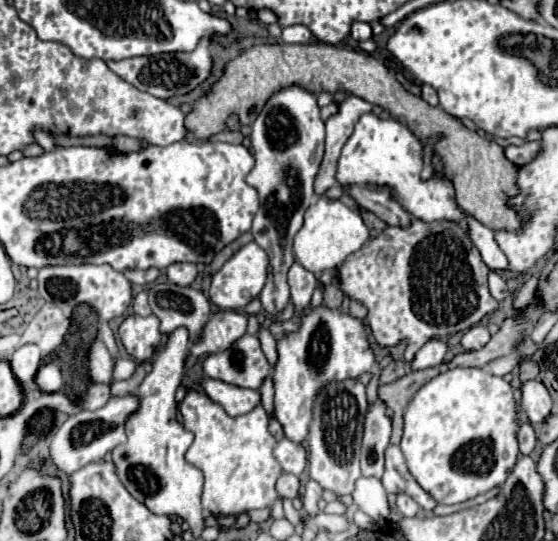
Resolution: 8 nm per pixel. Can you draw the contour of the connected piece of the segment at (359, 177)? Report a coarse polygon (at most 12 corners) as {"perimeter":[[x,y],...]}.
{"perimeter":[[363,114],[337,182],[389,186],[425,222],[467,222],[443,174],[421,180],[423,146],[397,120]]}

